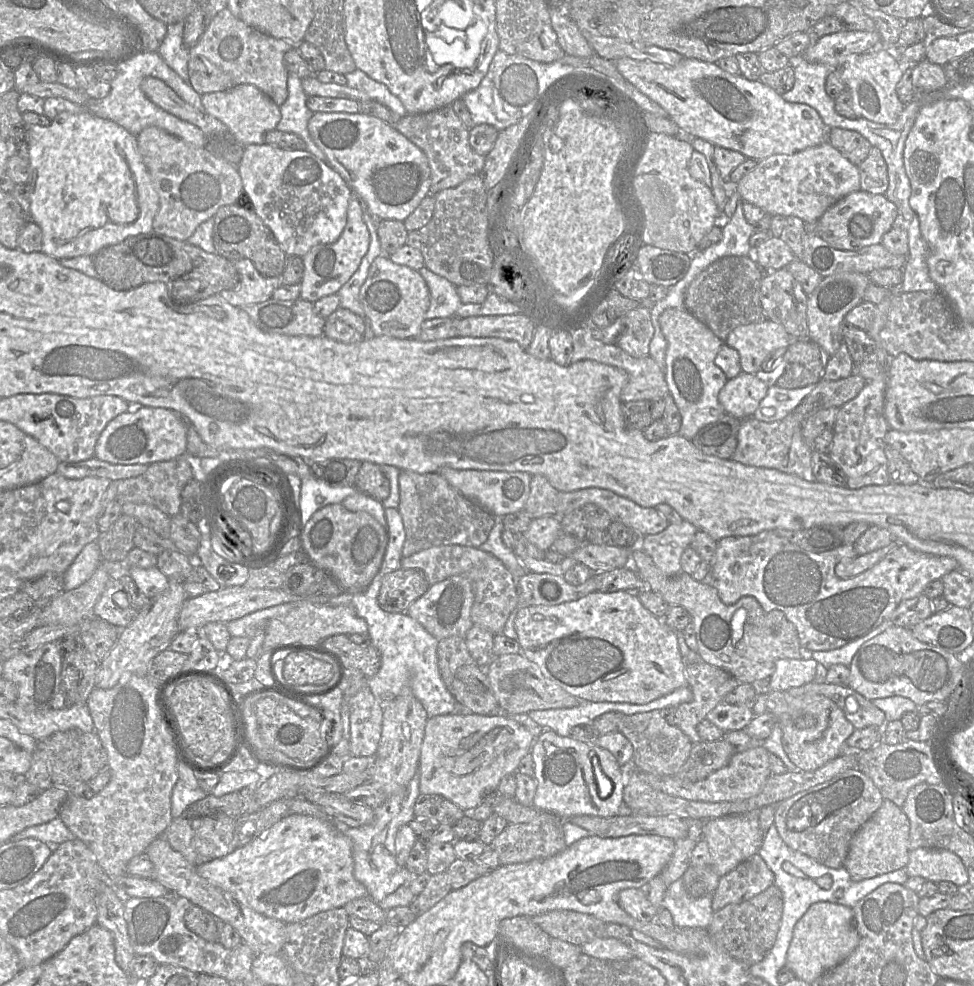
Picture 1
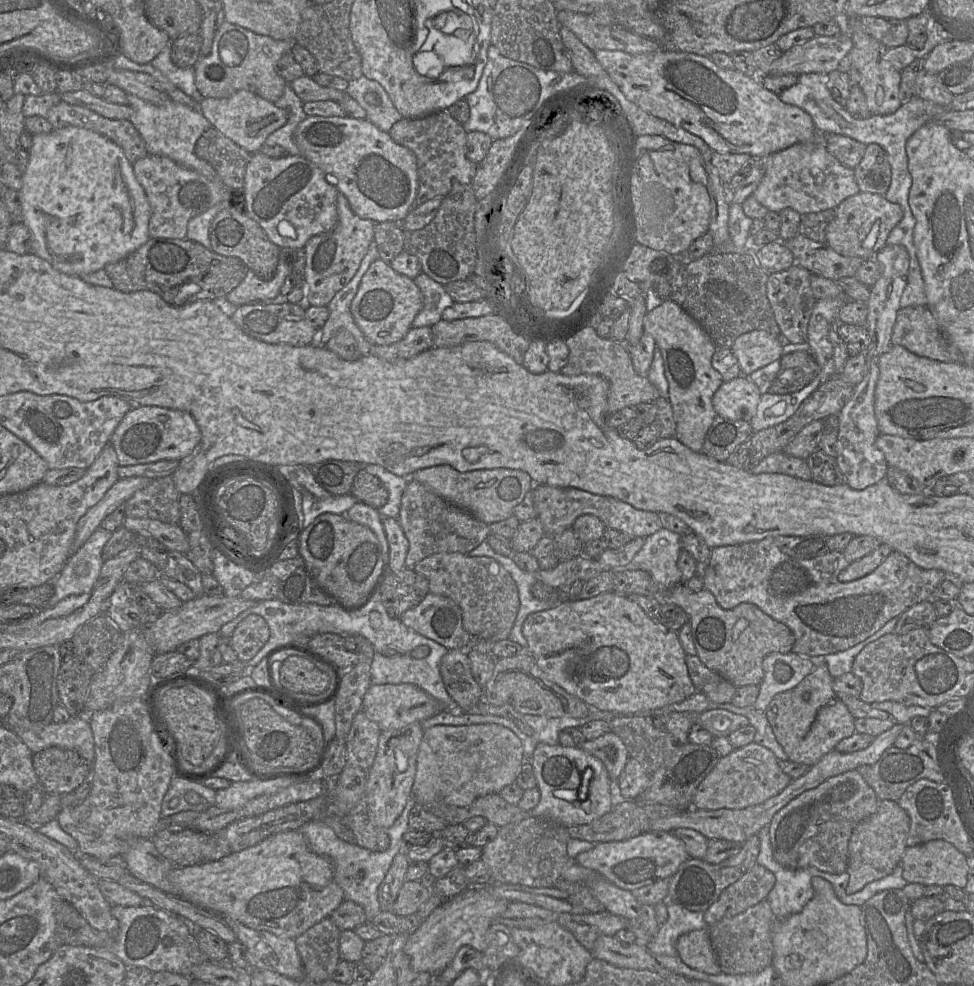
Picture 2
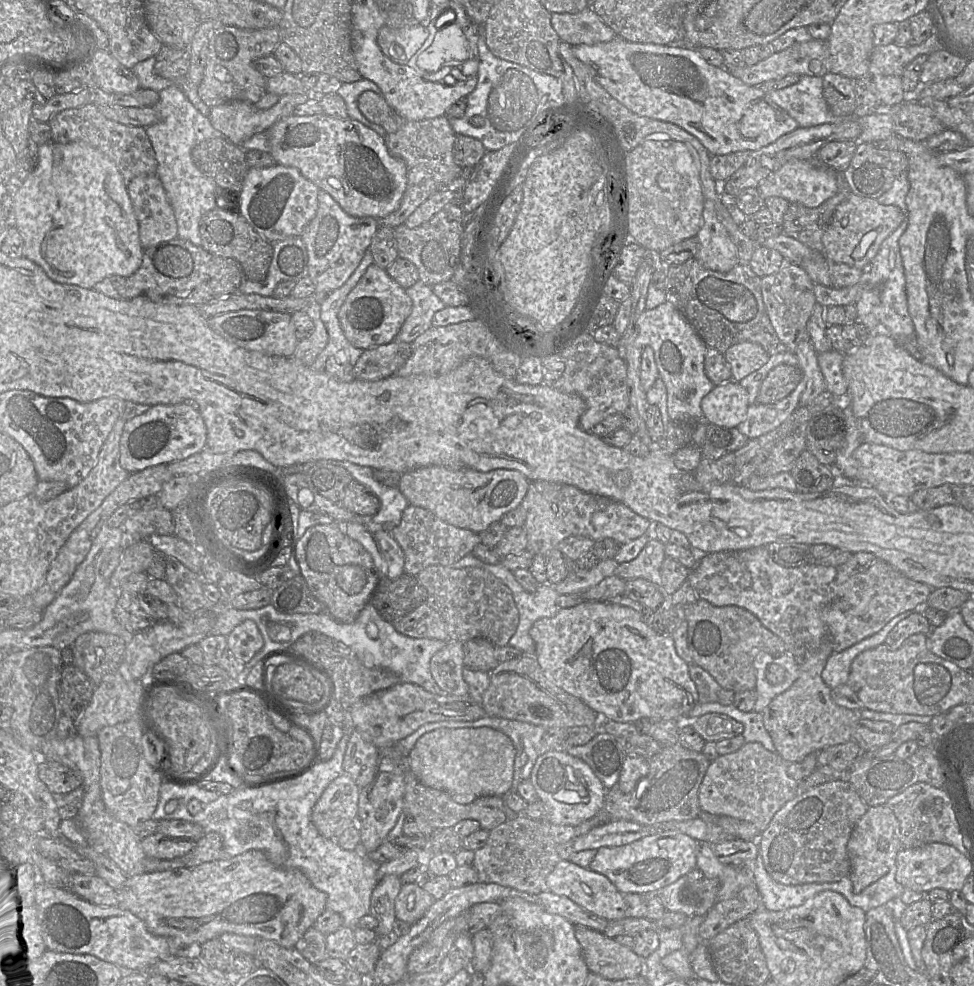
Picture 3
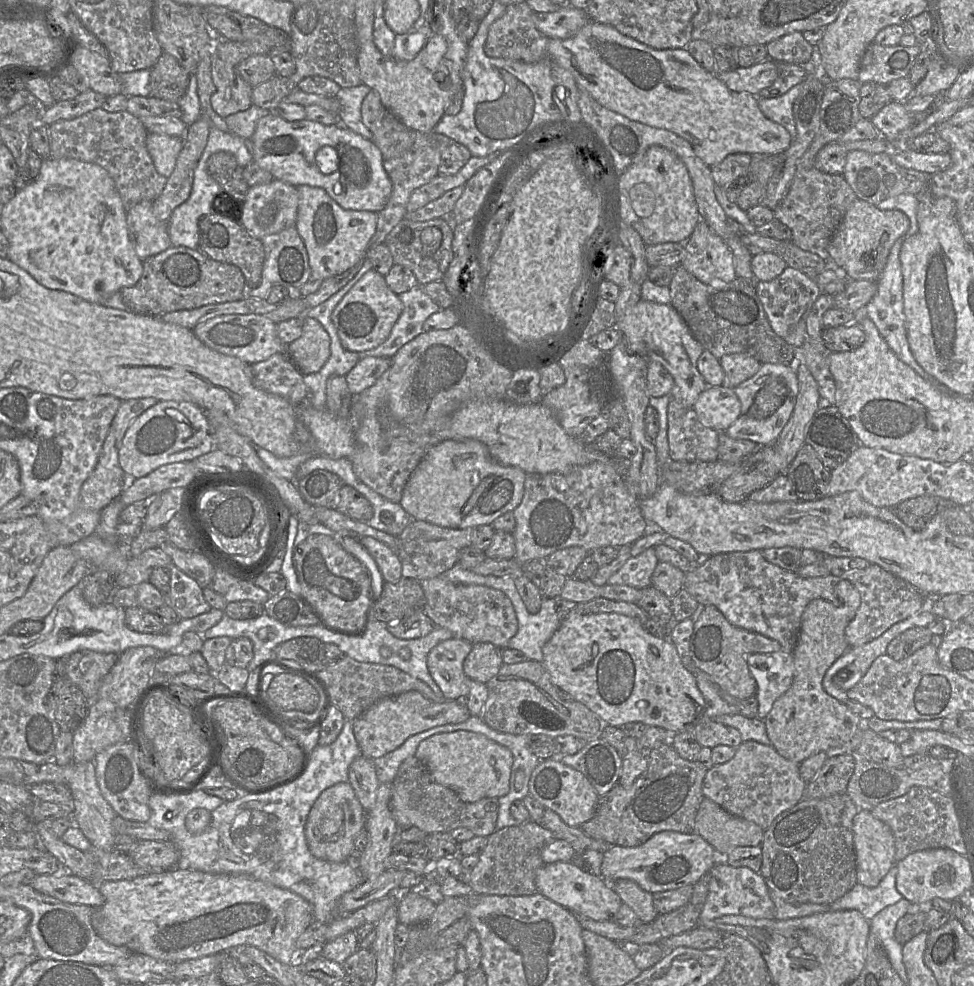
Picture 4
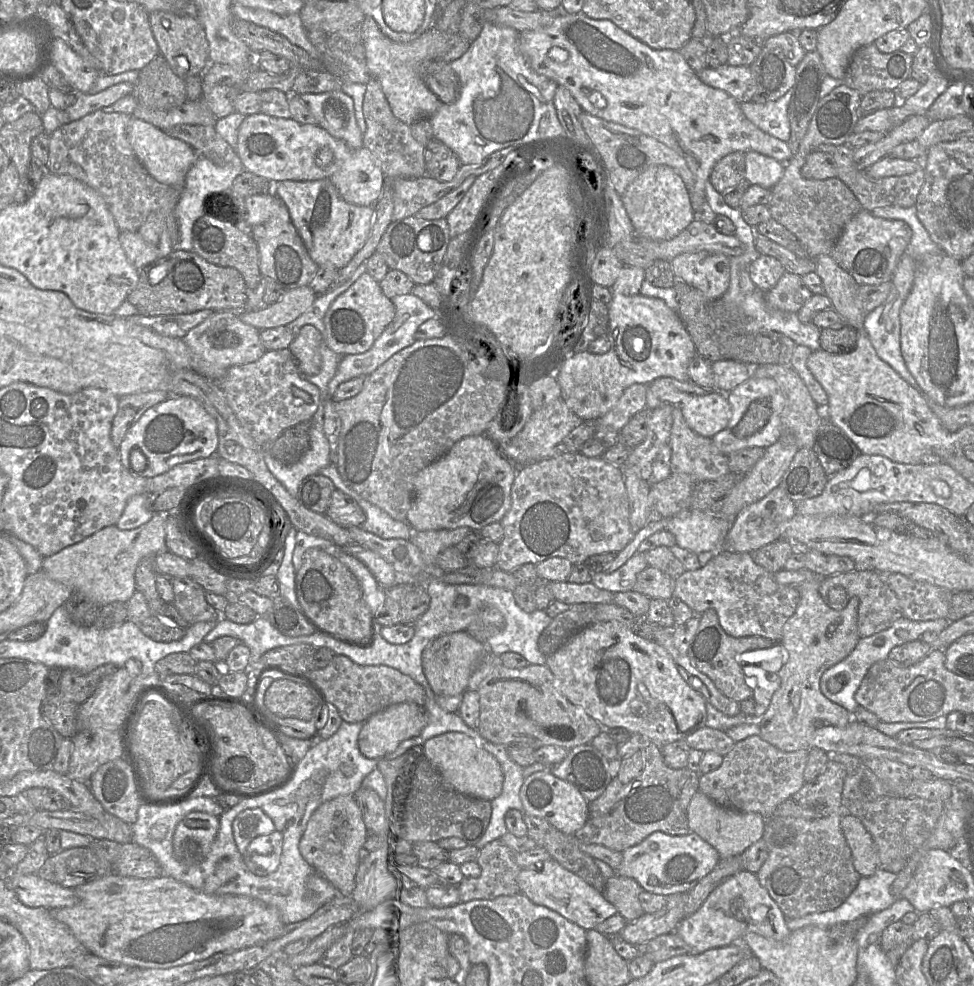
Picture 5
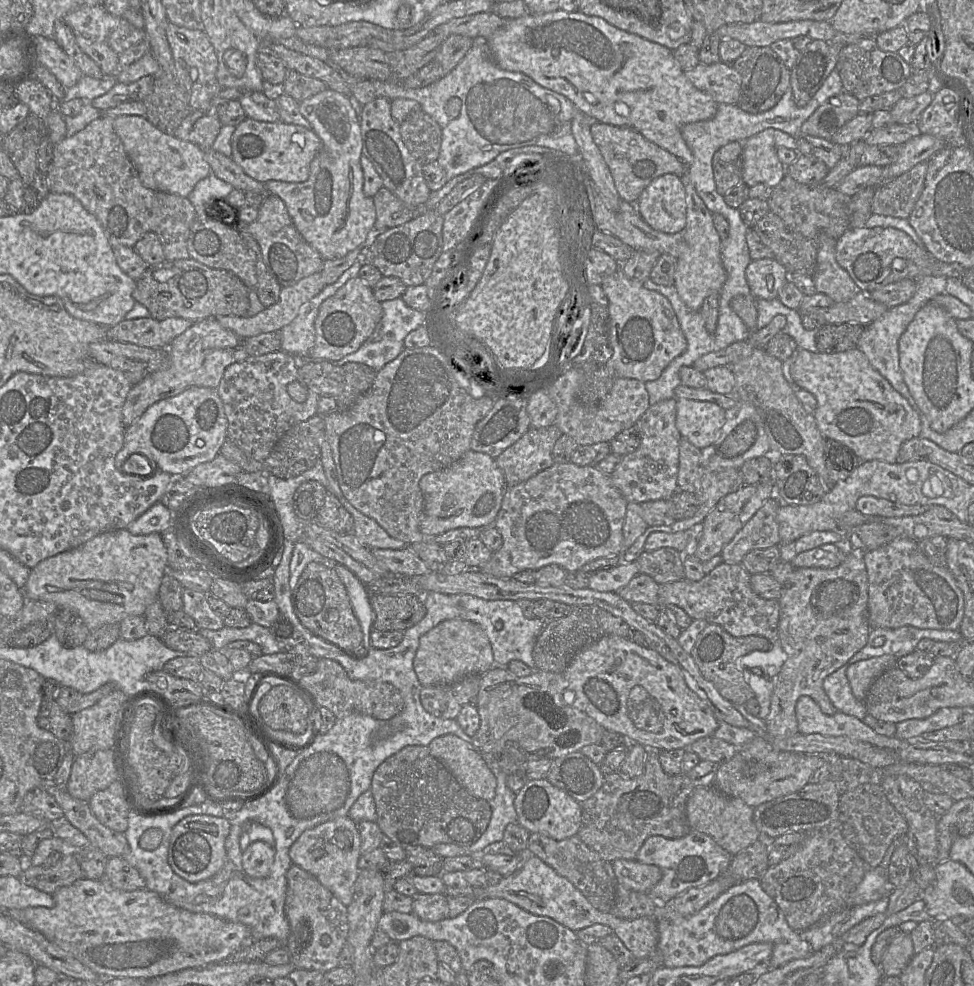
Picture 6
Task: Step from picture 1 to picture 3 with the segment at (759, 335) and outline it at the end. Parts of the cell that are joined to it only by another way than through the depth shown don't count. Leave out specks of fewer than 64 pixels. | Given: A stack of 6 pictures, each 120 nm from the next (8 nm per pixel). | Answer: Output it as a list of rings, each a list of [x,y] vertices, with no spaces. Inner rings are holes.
[[[749,341],[731,346],[724,355],[731,367],[732,380],[737,382],[762,368],[771,357],[761,345]]]

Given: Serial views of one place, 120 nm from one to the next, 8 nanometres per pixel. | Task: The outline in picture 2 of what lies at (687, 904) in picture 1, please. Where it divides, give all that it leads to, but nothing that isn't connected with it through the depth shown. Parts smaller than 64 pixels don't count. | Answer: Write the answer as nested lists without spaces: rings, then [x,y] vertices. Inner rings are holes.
[[[665,902],[668,919],[659,926],[657,934],[647,943],[647,949],[653,956],[678,956],[678,938],[694,930],[708,929],[708,925],[704,919],[704,912],[690,911],[673,902]]]

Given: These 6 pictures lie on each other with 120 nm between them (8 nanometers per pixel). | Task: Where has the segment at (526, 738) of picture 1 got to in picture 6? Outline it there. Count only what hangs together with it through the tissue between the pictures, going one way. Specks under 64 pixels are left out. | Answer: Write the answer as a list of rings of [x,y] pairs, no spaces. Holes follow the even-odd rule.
[[[446,734],[434,738],[428,748],[470,794],[487,801],[494,798],[496,777],[469,743],[456,735]]]

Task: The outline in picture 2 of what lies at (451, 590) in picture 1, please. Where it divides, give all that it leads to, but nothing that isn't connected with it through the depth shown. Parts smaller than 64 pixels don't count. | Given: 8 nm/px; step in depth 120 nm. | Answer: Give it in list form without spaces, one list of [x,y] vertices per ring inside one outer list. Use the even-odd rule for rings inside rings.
[[[429,592],[416,607],[404,612],[400,620],[405,626],[448,650],[465,649],[471,644],[471,635],[463,628],[461,610],[450,598]]]

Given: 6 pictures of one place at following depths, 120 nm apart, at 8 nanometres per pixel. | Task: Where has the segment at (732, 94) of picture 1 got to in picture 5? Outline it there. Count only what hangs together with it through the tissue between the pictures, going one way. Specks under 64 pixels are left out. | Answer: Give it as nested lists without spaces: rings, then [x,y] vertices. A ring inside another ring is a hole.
[[[583,12],[579,13],[562,13],[558,14],[555,19],[547,26],[533,31],[524,31],[519,33],[519,47],[522,54],[525,56],[531,67],[541,75],[555,81],[558,85],[565,86],[576,99],[584,112],[588,112],[598,118],[606,121],[621,124],[623,126],[639,130],[643,134],[655,138],[661,143],[675,150],[686,161],[689,169],[694,175],[695,185],[694,192],[690,193],[690,201],[695,212],[695,218],[705,218],[709,215],[707,202],[705,197],[705,183],[710,180],[710,175],[715,164],[725,155],[732,152],[749,152],[756,151],[763,155],[772,157],[781,163],[787,163],[794,155],[788,146],[788,143],[774,136],[771,136],[748,120],[737,102],[732,96],[723,90],[710,87],[704,84],[697,76],[696,72],[688,65],[679,50],[662,49],[657,50],[649,47],[645,43],[636,39],[626,31],[619,28],[611,20],[608,19],[592,19],[586,16]]]

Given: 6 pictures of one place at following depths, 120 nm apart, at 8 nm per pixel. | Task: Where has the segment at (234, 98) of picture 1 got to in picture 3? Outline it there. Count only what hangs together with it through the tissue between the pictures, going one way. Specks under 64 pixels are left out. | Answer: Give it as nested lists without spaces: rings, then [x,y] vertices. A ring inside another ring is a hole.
[[[287,94],[269,109],[258,109],[246,101],[230,101],[210,107],[209,120],[226,139],[241,147],[248,138],[266,133],[277,121],[291,116],[298,105],[309,99],[308,95]]]

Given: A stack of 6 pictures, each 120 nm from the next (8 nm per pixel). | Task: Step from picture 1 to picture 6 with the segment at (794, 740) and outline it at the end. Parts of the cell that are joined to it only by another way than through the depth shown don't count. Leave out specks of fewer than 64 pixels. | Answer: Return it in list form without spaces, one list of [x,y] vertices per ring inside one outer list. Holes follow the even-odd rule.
[[[848,553],[845,560],[835,568],[795,568],[782,584],[778,599],[778,641],[785,652],[785,662],[773,680],[770,712],[764,720],[768,736],[788,738],[799,733],[795,707],[801,696],[812,698],[826,715],[834,715],[838,711],[826,695],[823,681],[847,663],[867,643],[871,629],[868,622],[868,577],[864,554]]]

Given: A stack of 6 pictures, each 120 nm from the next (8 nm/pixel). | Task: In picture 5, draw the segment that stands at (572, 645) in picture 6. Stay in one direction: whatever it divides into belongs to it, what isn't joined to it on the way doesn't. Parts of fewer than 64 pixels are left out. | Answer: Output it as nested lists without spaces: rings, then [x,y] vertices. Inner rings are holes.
[[[614,602],[609,604],[574,604],[570,606],[569,610],[557,615],[554,619],[552,619],[551,623],[542,631],[538,638],[538,648],[543,655],[549,657],[559,650],[576,632],[598,622],[617,621],[635,633],[635,626],[637,625],[638,618],[643,617],[634,615],[626,608],[619,606]]]

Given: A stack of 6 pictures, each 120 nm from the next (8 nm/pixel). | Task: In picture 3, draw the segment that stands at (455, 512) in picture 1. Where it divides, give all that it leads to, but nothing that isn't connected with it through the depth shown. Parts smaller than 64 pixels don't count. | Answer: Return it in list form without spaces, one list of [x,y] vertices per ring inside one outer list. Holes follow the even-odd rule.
[[[410,504],[405,508],[400,523],[390,531],[404,553],[404,573],[413,576],[433,565],[450,567],[481,543],[479,533],[448,524],[429,510]]]

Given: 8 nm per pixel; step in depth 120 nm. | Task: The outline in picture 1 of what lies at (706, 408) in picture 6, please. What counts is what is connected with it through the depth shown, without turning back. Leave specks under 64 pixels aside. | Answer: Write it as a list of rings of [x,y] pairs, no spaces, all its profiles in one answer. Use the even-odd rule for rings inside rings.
[[[741,372],[727,380],[718,394],[718,401],[727,414],[743,420],[753,416],[768,389],[756,374]]]

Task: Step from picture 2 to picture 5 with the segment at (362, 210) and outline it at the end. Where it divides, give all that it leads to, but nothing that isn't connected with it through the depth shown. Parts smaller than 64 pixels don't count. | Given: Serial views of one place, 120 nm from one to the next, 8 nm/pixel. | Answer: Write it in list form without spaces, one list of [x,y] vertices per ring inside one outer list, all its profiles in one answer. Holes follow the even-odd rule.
[[[263,113],[247,116],[238,130],[236,153],[245,170],[271,183],[328,178],[340,196],[355,205],[373,206],[385,183],[385,175],[368,148],[351,149],[319,125],[301,124],[292,118],[277,118]]]

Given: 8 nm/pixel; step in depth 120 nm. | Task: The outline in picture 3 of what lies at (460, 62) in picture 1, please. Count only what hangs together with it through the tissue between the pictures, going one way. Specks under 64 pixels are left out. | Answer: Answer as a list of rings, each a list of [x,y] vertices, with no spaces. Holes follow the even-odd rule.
[[[432,21],[428,30],[430,35],[415,54],[416,69],[421,75],[436,75],[446,62],[469,58],[468,40],[457,24],[438,30]]]

